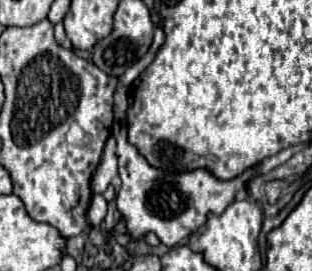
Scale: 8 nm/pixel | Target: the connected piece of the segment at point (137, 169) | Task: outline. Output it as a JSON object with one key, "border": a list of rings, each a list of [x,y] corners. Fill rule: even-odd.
{"border":[[[156,27],[151,46],[139,62],[135,62],[131,68],[127,68],[120,78],[118,87],[114,93],[114,123],[113,134],[117,138],[117,160],[119,160],[119,176],[123,180],[121,190],[117,192],[117,210],[121,212],[121,220],[127,228],[127,234],[137,242],[143,240],[145,234],[153,232],[159,236],[159,240],[167,246],[175,246],[187,236],[191,236],[197,228],[201,228],[207,220],[207,214],[219,216],[231,202],[233,196],[239,190],[247,188],[247,180],[253,174],[253,170],[245,170],[233,180],[217,180],[207,170],[193,170],[185,174],[169,174],[163,170],[157,170],[147,164],[147,160],[137,152],[135,146],[127,142],[127,128],[125,125],[126,111],[128,108],[128,89],[133,81],[153,61],[157,50],[163,44],[165,34],[163,27]]]}

